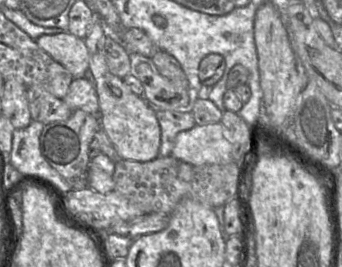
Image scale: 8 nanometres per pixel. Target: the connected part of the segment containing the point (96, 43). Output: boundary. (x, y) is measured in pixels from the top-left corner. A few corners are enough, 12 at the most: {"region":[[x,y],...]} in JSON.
{"region":[[108,32],[84,38],[98,118],[122,160],[159,157],[157,111],[107,66]]}

